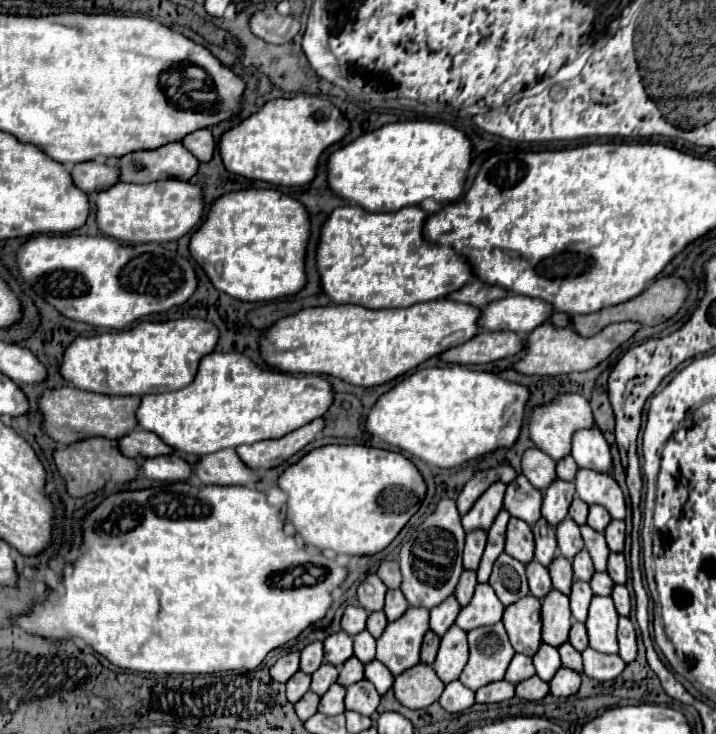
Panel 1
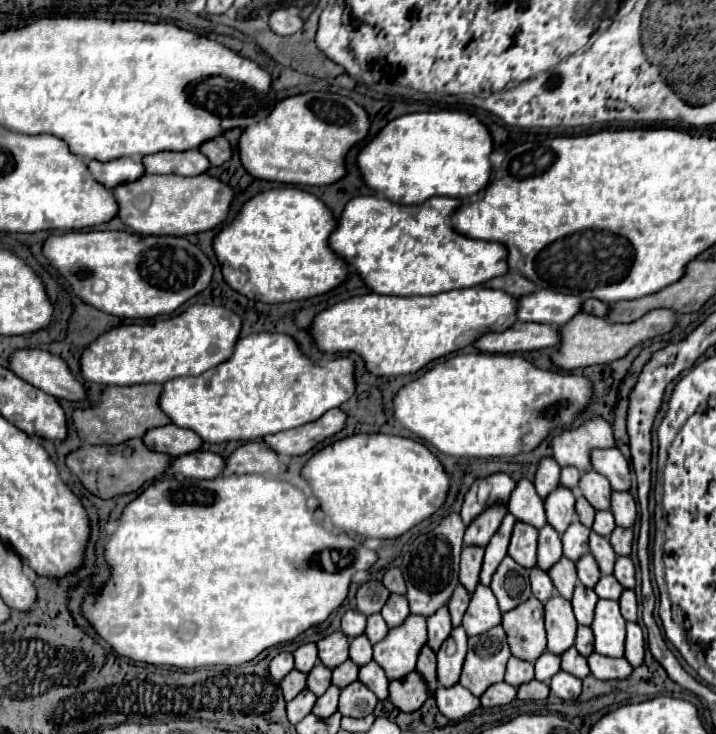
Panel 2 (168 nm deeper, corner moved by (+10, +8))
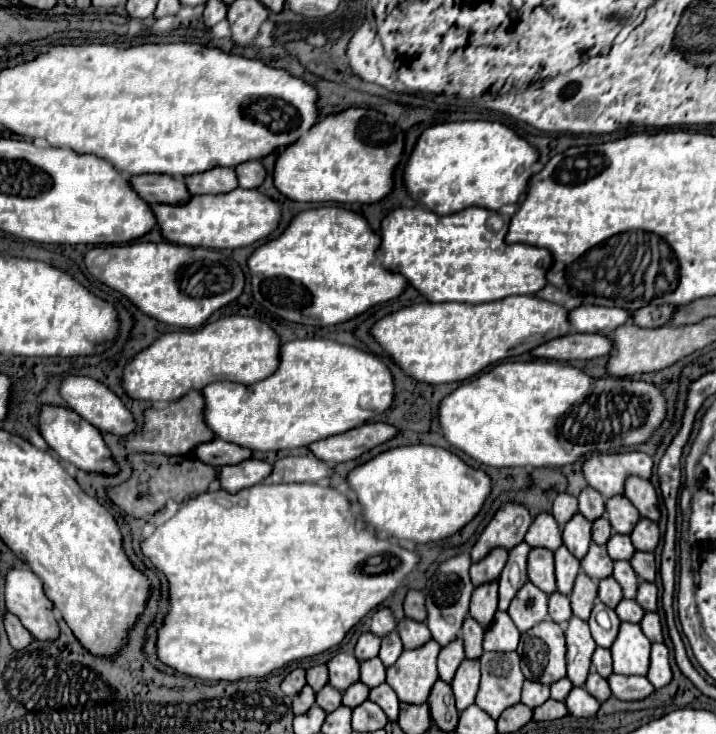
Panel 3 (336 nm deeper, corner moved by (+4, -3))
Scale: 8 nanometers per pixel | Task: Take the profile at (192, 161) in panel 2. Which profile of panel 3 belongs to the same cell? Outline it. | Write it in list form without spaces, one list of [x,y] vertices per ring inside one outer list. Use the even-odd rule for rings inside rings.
[[[214,168],[184,180],[192,194],[224,194],[238,188],[238,176],[234,168]]]

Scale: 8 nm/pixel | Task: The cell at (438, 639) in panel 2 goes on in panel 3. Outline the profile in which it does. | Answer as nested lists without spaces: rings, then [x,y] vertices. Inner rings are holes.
[[[460,638],[454,640],[454,644],[448,644],[446,648],[442,648],[442,652],[438,656],[438,672],[446,684],[450,684],[454,680],[454,674],[456,674],[456,670],[464,658],[466,658],[464,646],[462,646]]]

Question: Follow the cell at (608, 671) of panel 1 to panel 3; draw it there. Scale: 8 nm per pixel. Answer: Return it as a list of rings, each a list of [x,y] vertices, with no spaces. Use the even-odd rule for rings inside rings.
[[[612,674],[608,678],[610,682],[610,690],[616,698],[620,700],[644,700],[648,698],[656,688],[648,682],[648,678],[644,676],[618,676],[618,674]]]

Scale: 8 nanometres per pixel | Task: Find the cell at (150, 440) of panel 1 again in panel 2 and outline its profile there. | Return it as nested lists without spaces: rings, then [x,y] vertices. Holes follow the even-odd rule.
[[[164,425],[164,427],[156,427],[150,429],[148,433],[144,433],[142,443],[156,451],[156,453],[166,453],[170,457],[184,455],[184,453],[192,453],[196,449],[200,449],[200,439],[196,437],[196,433],[188,433],[188,429],[176,429],[174,425]]]

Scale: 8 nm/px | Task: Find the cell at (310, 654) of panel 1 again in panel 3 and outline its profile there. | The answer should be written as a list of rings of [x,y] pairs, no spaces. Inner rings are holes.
[[[324,664],[310,668],[308,674],[306,674],[306,680],[308,680],[308,684],[312,686],[314,692],[322,690],[322,688],[328,684],[328,668],[326,668]]]

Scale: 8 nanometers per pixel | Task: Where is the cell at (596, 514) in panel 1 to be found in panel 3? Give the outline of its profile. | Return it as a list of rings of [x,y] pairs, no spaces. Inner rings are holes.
[[[614,534],[610,538],[610,544],[606,544],[606,548],[608,548],[608,554],[612,560],[632,560],[632,556],[636,554],[632,540],[622,534]]]

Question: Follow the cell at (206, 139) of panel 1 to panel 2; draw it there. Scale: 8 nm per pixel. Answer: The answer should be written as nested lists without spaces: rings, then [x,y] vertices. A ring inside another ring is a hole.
[[[214,137],[212,141],[204,141],[200,147],[198,147],[200,153],[204,153],[208,157],[208,161],[212,165],[222,165],[230,159],[232,151],[230,151],[230,143],[224,139],[224,137]]]

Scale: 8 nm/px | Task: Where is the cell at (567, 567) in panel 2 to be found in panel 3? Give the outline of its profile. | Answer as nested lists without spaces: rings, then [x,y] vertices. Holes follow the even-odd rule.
[[[580,572],[578,580],[574,584],[574,592],[570,594],[574,616],[578,616],[582,620],[588,620],[596,596],[598,596],[598,584],[592,582],[586,572]]]

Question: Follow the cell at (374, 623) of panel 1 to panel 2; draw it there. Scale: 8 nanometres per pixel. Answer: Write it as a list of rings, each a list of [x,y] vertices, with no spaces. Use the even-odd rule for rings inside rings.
[[[370,615],[370,617],[368,617],[368,623],[366,623],[366,637],[368,637],[372,643],[380,641],[380,639],[386,635],[386,631],[388,631],[388,627],[386,627],[382,615]]]

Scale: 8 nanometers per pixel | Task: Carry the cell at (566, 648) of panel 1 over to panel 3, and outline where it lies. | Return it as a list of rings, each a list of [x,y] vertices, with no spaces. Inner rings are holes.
[[[592,672],[590,676],[588,676],[588,680],[586,680],[586,686],[584,686],[596,700],[600,700],[600,702],[606,702],[610,696],[612,696],[612,692],[610,692],[610,684],[608,684],[608,680],[606,678],[602,678],[602,676],[598,676],[596,672]]]

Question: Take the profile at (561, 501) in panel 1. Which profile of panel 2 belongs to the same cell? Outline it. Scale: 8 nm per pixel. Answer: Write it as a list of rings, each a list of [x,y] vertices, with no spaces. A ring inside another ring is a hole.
[[[558,485],[550,495],[548,499],[544,499],[544,511],[546,511],[546,519],[548,523],[558,531],[558,533],[564,533],[564,529],[576,519],[576,513],[574,513],[574,491],[564,487],[564,485]]]

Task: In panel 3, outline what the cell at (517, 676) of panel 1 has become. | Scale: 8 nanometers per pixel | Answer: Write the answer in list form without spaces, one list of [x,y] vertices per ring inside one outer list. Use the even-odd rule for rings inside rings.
[[[526,680],[524,688],[522,688],[522,704],[526,704],[528,708],[534,710],[534,708],[542,706],[548,698],[550,698],[550,688],[548,686]]]

